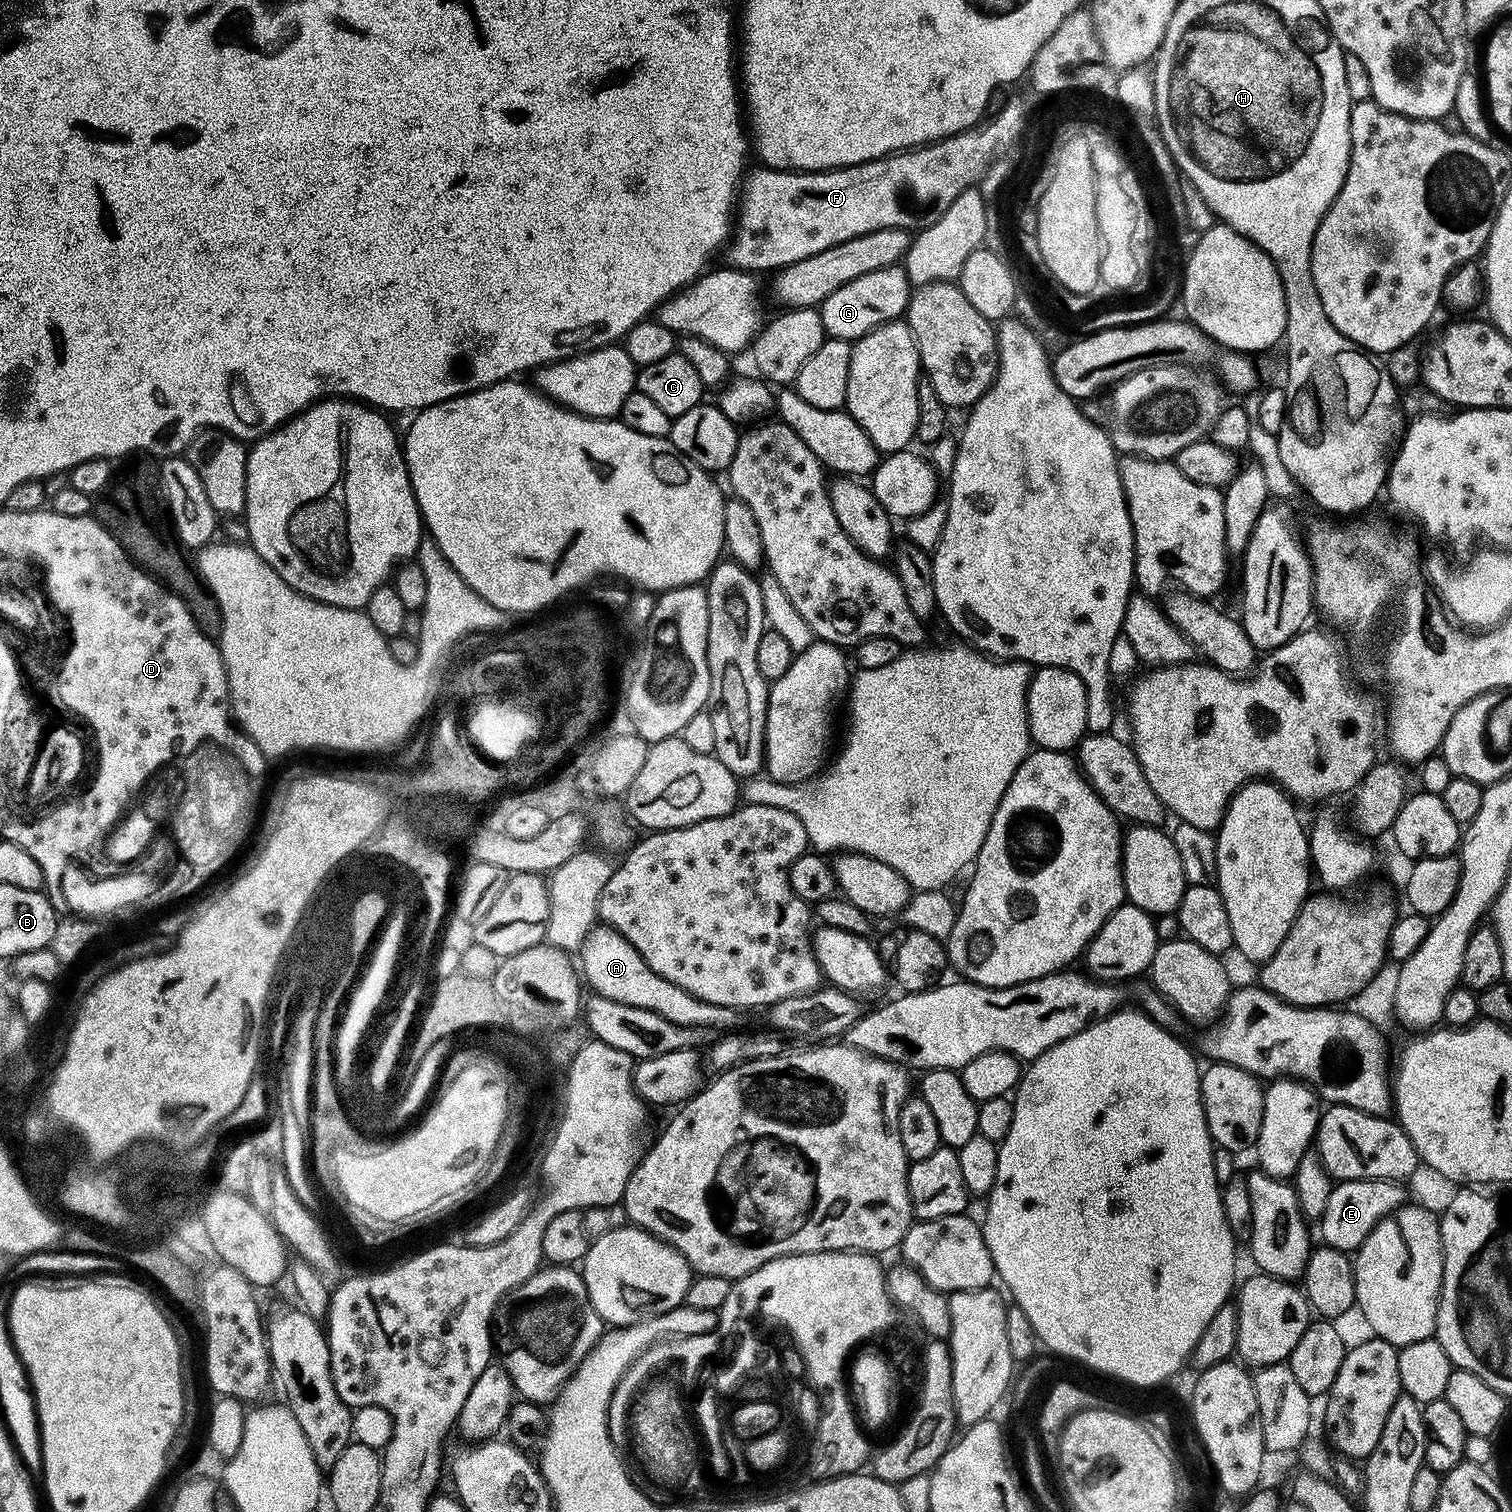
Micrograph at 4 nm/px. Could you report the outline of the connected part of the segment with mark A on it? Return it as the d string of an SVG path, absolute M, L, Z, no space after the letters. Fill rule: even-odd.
M600 922L585 934L578 947L579 963L582 965L582 976L587 987L602 998L610 998L626 1006L638 1006L642 1010L650 1010L654 1014L662 1014L670 1022L678 1026L694 1026L719 1030L732 1024L738 1016L737 1009L711 1004L705 1000L697 1000L686 990L674 986L666 978L653 975L644 963L642 954L634 950L634 946L622 933L607 924ZM584 963L584 968L583 964ZM589 984L589 986L588 986Z

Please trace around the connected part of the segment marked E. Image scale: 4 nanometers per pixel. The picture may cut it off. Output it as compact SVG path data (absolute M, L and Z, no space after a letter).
M1341 1180L1335 1185L1326 1202L1326 1210L1320 1216L1320 1236L1329 1248L1337 1248L1352 1254L1364 1245L1364 1240L1374 1226L1385 1216L1392 1215L1405 1203L1406 1197L1399 1183L1391 1180Z

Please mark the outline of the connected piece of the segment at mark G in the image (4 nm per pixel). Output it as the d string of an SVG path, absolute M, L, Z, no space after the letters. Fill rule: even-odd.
M895 264L864 274L834 290L819 305L824 333L829 339L854 342L880 324L899 319L906 311L912 286L903 265Z

